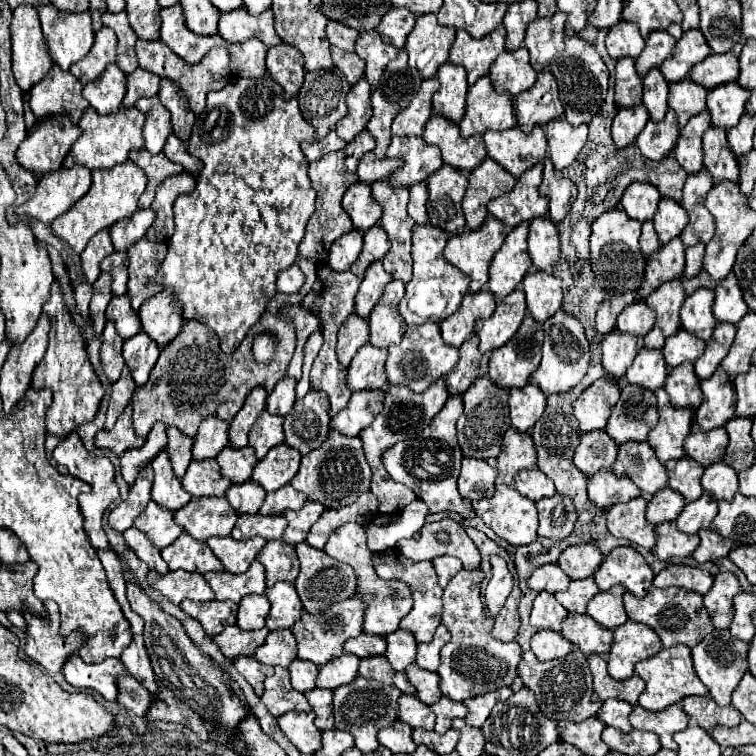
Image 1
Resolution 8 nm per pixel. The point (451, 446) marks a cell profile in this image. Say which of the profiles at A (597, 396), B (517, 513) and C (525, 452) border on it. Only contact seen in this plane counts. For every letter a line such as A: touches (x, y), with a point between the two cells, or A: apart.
A: apart
B: touches (473, 508)
C: apart

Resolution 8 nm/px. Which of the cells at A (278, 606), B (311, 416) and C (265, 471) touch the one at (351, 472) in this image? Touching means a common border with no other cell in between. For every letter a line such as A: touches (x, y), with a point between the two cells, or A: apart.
A: apart
B: touches (319, 447)
C: touches (298, 469)

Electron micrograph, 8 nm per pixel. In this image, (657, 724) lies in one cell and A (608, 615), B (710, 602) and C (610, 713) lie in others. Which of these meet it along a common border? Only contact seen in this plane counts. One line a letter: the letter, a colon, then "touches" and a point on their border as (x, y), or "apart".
A: apart
B: apart
C: touches (628, 719)

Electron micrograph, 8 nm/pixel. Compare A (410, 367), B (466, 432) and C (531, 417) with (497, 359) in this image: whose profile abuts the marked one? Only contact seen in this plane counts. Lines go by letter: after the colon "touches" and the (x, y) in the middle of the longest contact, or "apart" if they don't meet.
A: apart
B: touches (496, 383)
C: touches (518, 387)

